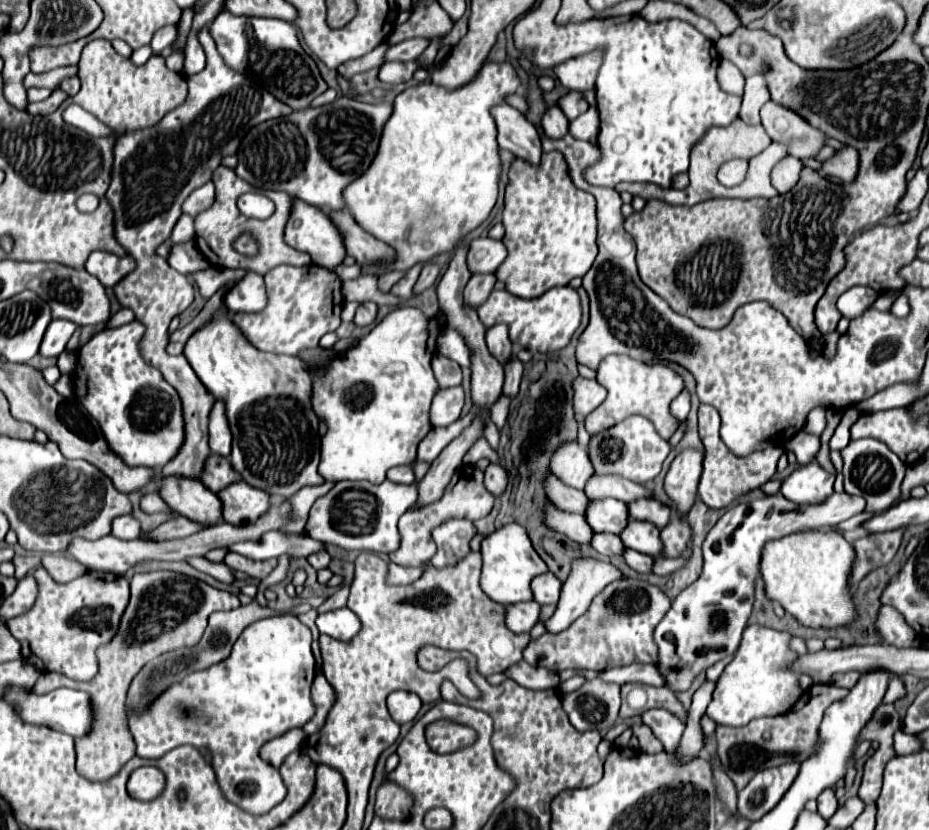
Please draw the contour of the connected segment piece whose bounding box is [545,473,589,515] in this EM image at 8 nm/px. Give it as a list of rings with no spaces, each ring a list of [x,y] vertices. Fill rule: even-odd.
[[[553,473],[547,475],[545,481],[545,491],[551,503],[555,503],[559,509],[563,511],[571,511],[571,513],[579,513],[583,515],[583,509],[587,507],[587,495],[575,487],[565,485],[559,477],[555,477]]]

